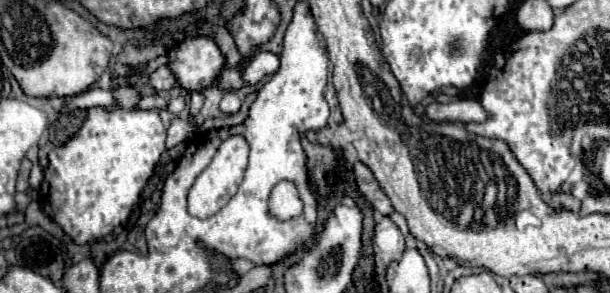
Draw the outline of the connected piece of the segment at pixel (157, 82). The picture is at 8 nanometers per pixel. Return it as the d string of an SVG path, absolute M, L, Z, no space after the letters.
M164 65L164 67L158 67L152 75L148 75L148 83L150 83L150 87L154 89L154 91L168 91L168 89L172 89L174 85L176 85L176 79L174 79L174 75L172 75L172 71Z

